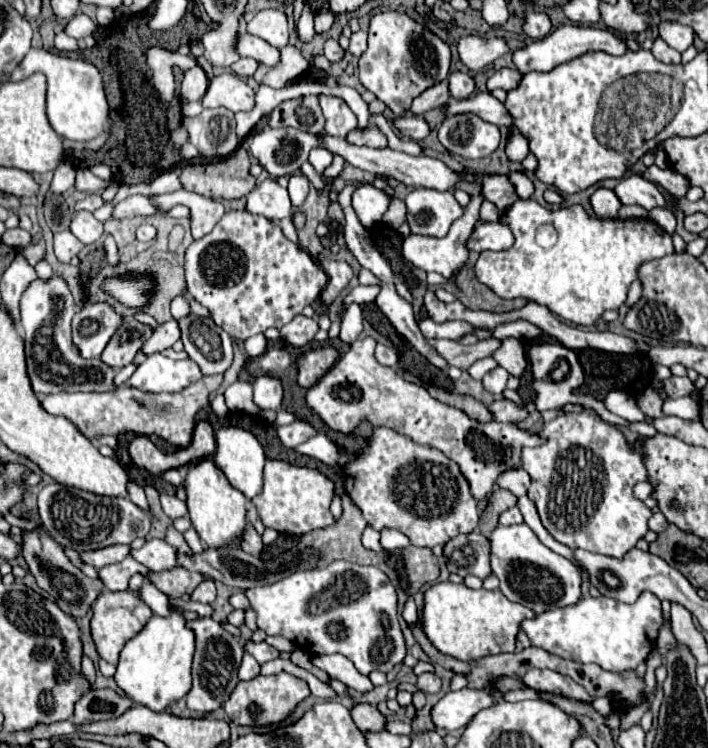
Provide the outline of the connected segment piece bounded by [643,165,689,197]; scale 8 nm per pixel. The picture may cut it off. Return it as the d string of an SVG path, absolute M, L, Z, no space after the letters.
M653 165L645 171L643 177L649 179L651 183L661 185L665 191L669 191L675 197L683 197L685 191L689 189L689 179L685 175L673 171L673 169L659 169L657 165Z

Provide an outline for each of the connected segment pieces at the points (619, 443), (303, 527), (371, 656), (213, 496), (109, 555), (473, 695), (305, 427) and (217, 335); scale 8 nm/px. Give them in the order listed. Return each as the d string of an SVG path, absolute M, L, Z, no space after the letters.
M583 411L577 415L563 413L545 423L539 435L545 439L545 443L533 449L525 447L521 459L523 469L531 475L527 497L535 503L543 527L559 543L571 549L585 549L609 557L625 555L625 551L635 547L635 543L647 533L647 519L651 517L651 511L633 497L635 483L647 479L641 455L633 451L619 427L605 423L595 411Z
M267 461L263 477L263 491L251 501L257 507L257 513L265 527L271 527L279 533L305 535L313 529L327 527L335 521L329 511L329 503L333 497L333 481L321 471L297 467L287 461Z
M333 561L323 569L297 571L277 583L243 591L257 613L257 627L267 635L281 635L309 655L341 653L353 661L359 673L391 671L405 657L405 639L397 621L397 593L379 567L363 567L351 561Z
M205 457L205 459L199 459L197 463L191 463L187 469L183 487L187 491L189 517L201 541L207 547L219 547L225 543L237 545L237 539L245 527L245 497L241 491L231 487L225 473L215 465L215 461Z
M109 545L109 547L97 549L97 551L85 551L85 553L81 553L81 559L85 563L93 565L95 569L101 569L105 565L123 561L127 555L129 555L129 545Z
M459 689L447 693L439 703L431 709L431 719L437 729L455 731L465 727L473 715L485 707L491 707L493 699L485 691L473 691L473 689Z
M297 419L297 421L293 421L291 425L279 427L279 429L277 429L277 435L279 435L279 439L281 439L281 443L283 443L285 447L293 449L293 447L305 443L307 439L311 439L313 435L317 435L317 431L315 431L315 427L313 427L311 423Z
M189 315L179 321L185 353L193 359L203 375L225 373L233 363L233 339L209 319Z

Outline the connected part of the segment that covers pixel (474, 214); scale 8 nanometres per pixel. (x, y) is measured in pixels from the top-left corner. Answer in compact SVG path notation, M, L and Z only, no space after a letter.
M481 195L471 197L471 203L465 207L463 217L459 217L459 219L451 225L449 233L447 233L443 239L425 237L425 235L413 235L413 233L407 235L407 237L403 239L403 247L401 247L403 257L405 257L413 267L417 267L417 269L423 269L423 271L427 271L427 273L437 271L437 273L441 273L445 279L449 279L457 269L461 269L461 267L465 265L465 261L467 261L467 257L469 257L469 253L467 253L467 239L469 239L469 235L473 233L473 227L475 227L477 219L479 219L479 205L481 205L481 201L483 201Z

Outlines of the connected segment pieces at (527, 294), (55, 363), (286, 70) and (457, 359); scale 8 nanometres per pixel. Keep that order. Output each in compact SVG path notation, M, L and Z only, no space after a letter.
M517 201L503 213L501 219L509 223L515 235L515 245L499 253L483 251L475 263L477 279L503 299L525 297L529 301L545 305L553 315L585 327L595 325L595 321L601 319L605 311L619 309L625 303L629 285L637 279L637 267L643 261L673 253L671 235L661 231L661 227L657 227L651 219L589 219L589 215L579 205L563 207L559 211L547 211L535 201Z
M53 273L51 279L35 279L25 289L21 303L21 329L25 339L27 373L37 395L61 393L61 391L111 391L113 369L105 367L99 359L81 359L71 341L71 319L75 315L75 301L67 287L67 281Z
M285 45L281 49L281 63L277 67L265 67L259 65L259 69L255 71L255 81L261 85L269 85L275 89L281 89L285 85L289 85L291 81L295 81L301 73L305 73L309 67L309 61L291 45Z
M425 337L425 341L435 353L439 353L447 361L447 365L453 365L459 369L469 369L473 361L489 357L501 347L501 341L495 337L491 337L487 341L477 341L475 345L469 345L469 347L463 347L457 341L449 341L449 339Z

